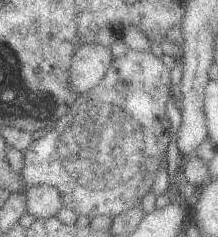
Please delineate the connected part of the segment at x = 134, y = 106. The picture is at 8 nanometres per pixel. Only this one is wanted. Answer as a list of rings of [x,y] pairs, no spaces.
[[[126,49],[123,54],[118,54],[115,58],[112,58],[105,72],[105,75],[101,78],[101,81],[94,85],[89,91],[80,93],[73,100],[73,103],[69,105],[69,111],[63,114],[61,119],[57,119],[57,123],[53,125],[50,130],[44,131],[44,135],[37,140],[33,140],[33,143],[22,153],[23,154],[23,167],[20,171],[20,179],[23,186],[34,186],[37,184],[47,184],[57,188],[63,207],[72,209],[77,215],[89,215],[89,217],[95,217],[96,215],[108,215],[114,218],[118,213],[132,208],[134,205],[140,203],[141,198],[151,190],[151,184],[154,180],[156,172],[161,158],[166,152],[167,144],[169,143],[169,121],[165,116],[165,103],[171,95],[169,68],[163,64],[161,57],[157,58],[151,52],[138,52],[135,50]]]

